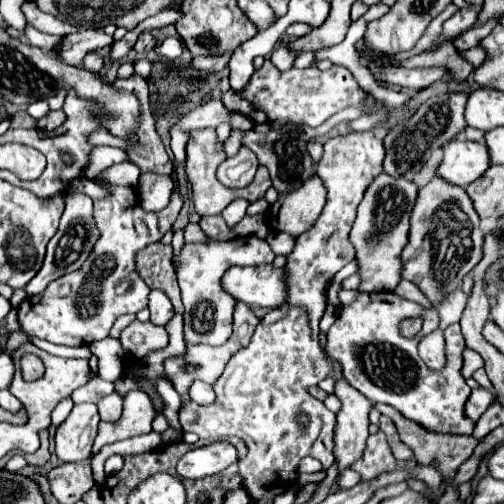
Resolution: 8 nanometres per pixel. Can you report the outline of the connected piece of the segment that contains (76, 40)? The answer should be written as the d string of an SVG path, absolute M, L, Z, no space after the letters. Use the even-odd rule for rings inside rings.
M79 30L75 34L69 34L61 40L61 44L57 46L59 56L71 64L77 66L83 62L83 56L95 50L101 50L105 46L113 44L113 36L107 36L105 32L97 32L97 30Z

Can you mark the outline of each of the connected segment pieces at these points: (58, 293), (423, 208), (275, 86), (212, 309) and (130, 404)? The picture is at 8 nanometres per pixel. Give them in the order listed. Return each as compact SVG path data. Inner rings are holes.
M107 188L113 192L105 200L97 200L93 206L93 220L101 232L91 256L85 260L85 264L55 282L47 286L47 290L41 296L25 298L17 312L19 312L19 324L25 334L53 342L53 344L65 344L65 346L85 346L93 340L101 340L109 334L109 328L113 326L113 318L119 318L121 314L135 314L147 306L149 286L143 282L143 278L135 272L135 256L141 248L145 248L151 242L159 242L167 230L173 228L173 222L177 218L177 212L181 208L181 196L171 194L171 202L161 212L145 212L139 204L139 198L133 188ZM79 308L75 316L71 316L71 324L63 320L61 310Z
M435 176L429 184L419 188L415 208L411 212L409 242L403 250L403 278L417 284L423 294L437 308L447 292L461 286L467 272L475 268L483 254L483 232L479 226L479 216L473 208L471 198L465 188L447 184Z
M266 59L259 70L253 72L245 88L241 90L227 90L223 94L223 104L247 116L255 124L271 124L275 120L295 122L295 124L307 124L307 126L319 126L329 116L337 114L339 110L347 106L363 106L365 92L355 82L353 74L345 66L331 66L329 70L321 72L319 68L291 68L287 72L277 70L269 59Z
M235 238L229 242L185 242L179 256L175 256L175 270L177 280L183 296L185 306L185 342L189 344L211 344L219 346L231 336L233 328L233 308L235 300L227 294L221 286L223 272L231 266L257 266L257 264L271 264L273 252L265 240L259 238Z
M131 390L125 396L123 404L123 414L117 422L101 422L99 424L99 434L93 444L93 454L101 450L105 444L113 444L125 438L133 438L139 434L149 434L151 432L151 422L155 418L153 410L153 400L141 390Z

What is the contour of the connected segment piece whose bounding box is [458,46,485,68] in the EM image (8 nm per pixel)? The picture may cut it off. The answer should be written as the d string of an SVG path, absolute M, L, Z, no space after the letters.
M475 46L475 48L469 48L467 51L458 51L467 62L471 62L475 68L477 64L483 64L483 58L485 58L485 50L481 50L481 46Z

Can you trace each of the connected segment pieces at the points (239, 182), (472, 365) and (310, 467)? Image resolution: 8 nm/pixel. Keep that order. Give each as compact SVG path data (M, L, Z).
M241 148L237 156L227 158L219 168L217 168L217 178L230 188L245 188L253 182L253 176L257 172L257 156L251 154L247 148Z
M465 348L463 354L465 356L463 356L463 370L461 372L465 378L471 378L477 368L483 368L483 358L477 352L473 352L471 348Z
M312 457L303 458L298 465L298 472L316 473L322 470L321 463Z

